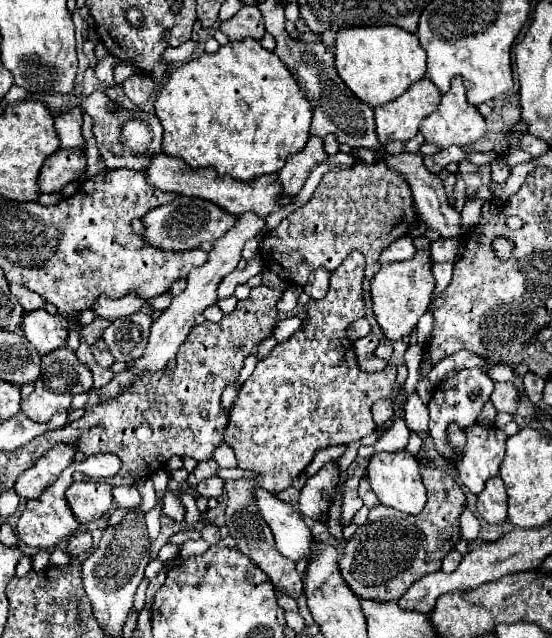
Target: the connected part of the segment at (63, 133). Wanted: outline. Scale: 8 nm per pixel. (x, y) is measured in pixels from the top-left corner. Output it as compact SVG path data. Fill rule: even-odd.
M79 106L69 108L67 112L61 112L55 118L55 130L61 138L61 148L79 148L85 152L85 138L81 134L81 110Z

